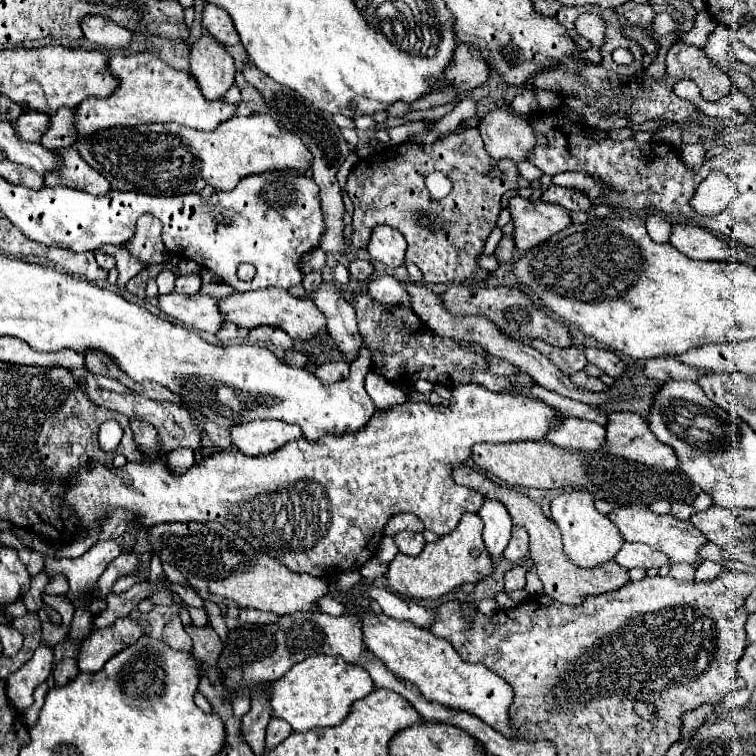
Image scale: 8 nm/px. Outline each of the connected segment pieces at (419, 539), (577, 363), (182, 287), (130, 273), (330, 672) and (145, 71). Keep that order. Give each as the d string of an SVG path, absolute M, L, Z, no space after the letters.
M401 531L395 535L395 543L399 547L401 553L405 555L419 555L425 547L425 539L421 533L413 533L413 531Z
M533 341L533 347L539 353L543 353L545 357L549 357L549 361L553 361L565 375L577 373L587 365L587 359L583 355L583 345L573 345L573 347L567 347L567 349L559 349L559 347L553 347L553 345L543 343L543 341Z
M181 275L175 279L175 291L183 295L197 295L201 287L201 277L199 275Z
M103 245L99 247L105 255L113 255L117 261L118 279L117 284L124 288L128 281L143 269L143 263L137 261L135 257L129 257L129 253L117 245Z
M313 655L293 665L281 679L269 685L271 717L287 721L293 731L303 733L317 727L335 727L349 715L351 703L367 697L373 691L369 673L357 665L345 663L341 657Z
M149 53L139 55L115 55L109 59L109 71L117 77L119 85L109 97L87 97L75 107L75 129L77 137L89 137L91 133L111 129L111 127L133 127L143 123L179 123L185 127L213 131L221 121L235 115L237 107L225 101L205 101L199 91L195 77L185 71L175 71L167 63Z

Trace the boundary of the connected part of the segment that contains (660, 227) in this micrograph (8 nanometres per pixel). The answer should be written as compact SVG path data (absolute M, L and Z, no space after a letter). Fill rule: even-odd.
M649 215L647 217L647 231L657 243L669 243L673 227L671 227L671 223L663 221L659 215Z

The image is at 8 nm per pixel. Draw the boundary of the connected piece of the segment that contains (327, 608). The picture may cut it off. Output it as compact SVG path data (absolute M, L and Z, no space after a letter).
M325 596L317 603L318 610L332 616L341 616L345 614L346 607L343 603L337 602L332 596Z

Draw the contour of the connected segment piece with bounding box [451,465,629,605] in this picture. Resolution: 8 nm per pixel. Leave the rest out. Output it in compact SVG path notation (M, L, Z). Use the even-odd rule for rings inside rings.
M457 465L451 473L453 481L455 483L461 483L469 489L475 489L479 491L485 499L495 499L499 503L505 505L507 513L511 515L513 523L515 525L521 525L523 529L527 529L529 533L529 541L531 541L531 549L529 549L529 555L531 559L535 561L535 569L537 569L537 575L543 583L543 591L565 603L565 605L579 605L583 601L583 597L587 595L601 595L601 593L609 593L609 591L617 591L619 587L623 587L625 583L629 583L629 575L627 575L627 569L617 565L615 561L607 561L605 565L599 565L599 567L593 567L593 569L581 569L579 565L575 565L565 553L563 553L563 545L561 545L561 533L555 525L553 519L545 517L543 509L533 501L529 499L527 495L519 493L519 491L513 491L513 489L505 489L503 485L497 485L495 481L491 481L489 477L485 477L481 471L473 469L473 467L467 467L467 465Z

